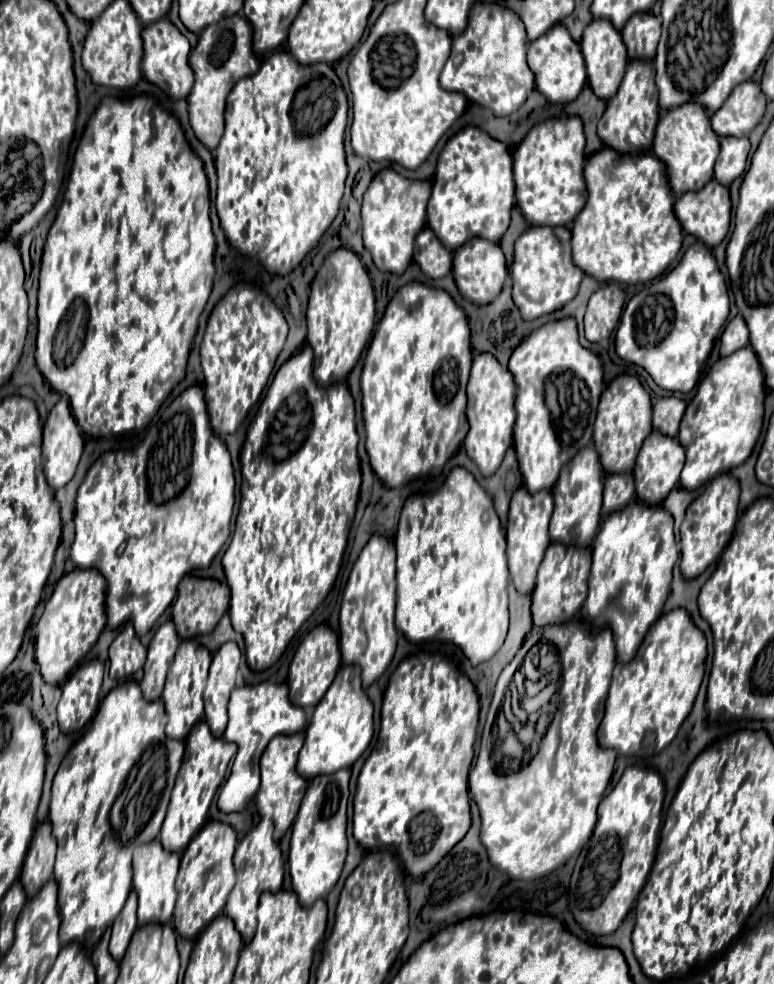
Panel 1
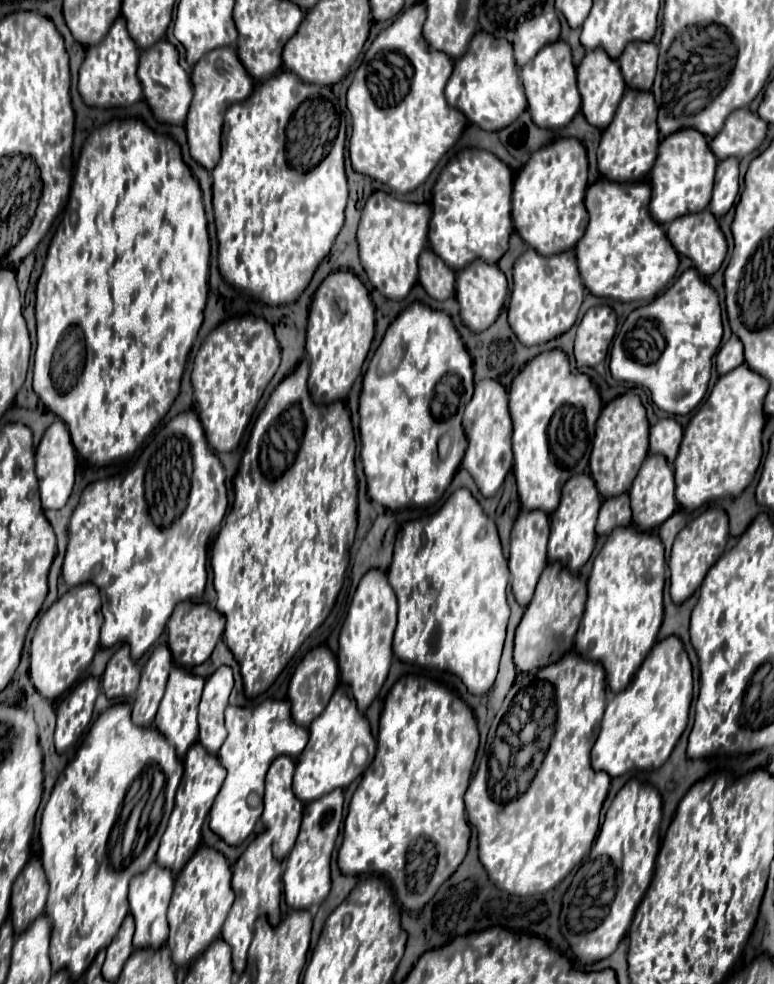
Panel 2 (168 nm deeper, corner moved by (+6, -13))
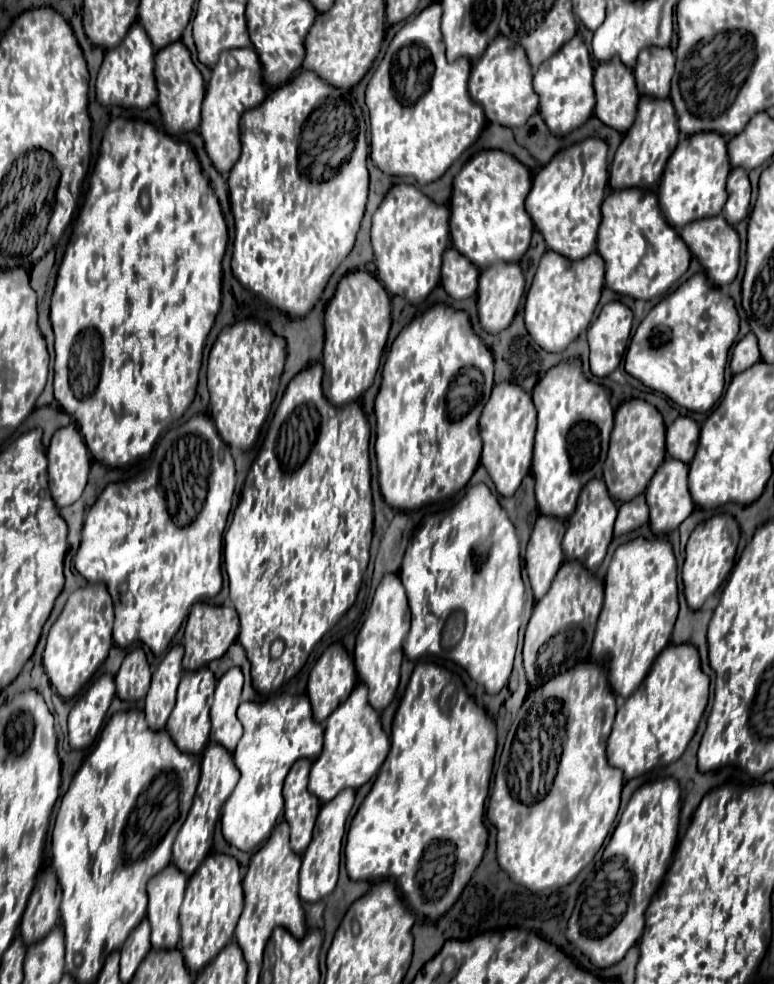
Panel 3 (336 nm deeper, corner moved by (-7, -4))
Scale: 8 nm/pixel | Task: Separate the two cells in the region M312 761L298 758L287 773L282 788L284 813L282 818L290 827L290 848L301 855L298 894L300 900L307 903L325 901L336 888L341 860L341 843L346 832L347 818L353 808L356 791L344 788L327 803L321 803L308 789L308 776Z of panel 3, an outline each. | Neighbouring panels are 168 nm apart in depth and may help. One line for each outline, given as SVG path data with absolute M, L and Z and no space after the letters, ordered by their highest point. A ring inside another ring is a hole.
M298 758L287 773L282 788L284 813L282 818L290 827L290 848L302 855L312 840L321 801L308 789L308 776L312 761Z
M344 788L333 800L322 803L317 815L312 840L301 855L301 866L299 871L298 894L300 900L307 903L325 901L328 895L336 888L339 877L339 861L341 860L341 843L346 832L347 818L353 808L355 793L353 788Z

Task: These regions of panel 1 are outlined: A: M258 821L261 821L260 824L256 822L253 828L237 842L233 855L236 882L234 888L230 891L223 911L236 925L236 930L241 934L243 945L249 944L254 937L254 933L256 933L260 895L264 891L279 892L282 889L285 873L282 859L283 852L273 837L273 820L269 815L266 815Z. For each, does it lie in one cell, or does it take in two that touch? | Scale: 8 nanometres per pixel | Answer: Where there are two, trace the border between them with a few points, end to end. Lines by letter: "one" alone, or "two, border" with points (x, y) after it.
A: one

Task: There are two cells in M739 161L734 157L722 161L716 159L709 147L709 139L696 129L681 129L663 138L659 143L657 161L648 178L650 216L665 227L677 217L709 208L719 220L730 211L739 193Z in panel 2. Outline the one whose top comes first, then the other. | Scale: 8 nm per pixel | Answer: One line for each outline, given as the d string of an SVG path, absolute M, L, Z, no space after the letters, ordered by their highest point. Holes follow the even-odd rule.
M681 129L663 138L648 178L651 189L649 211L654 221L665 227L677 217L709 208L718 163L709 147L709 139L696 129Z
M729 157L719 161L715 171L713 184L713 195L709 204L709 211L717 220L726 215L735 204L738 195L739 161L737 158Z

